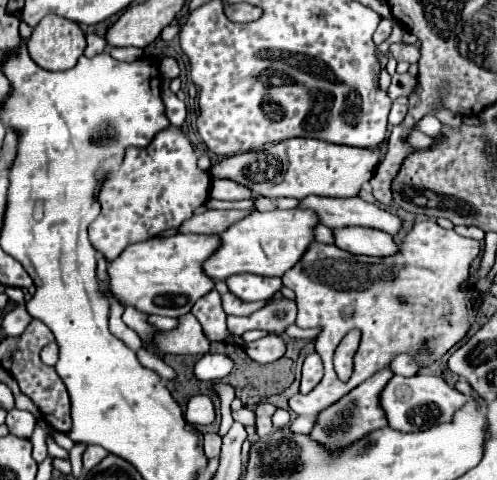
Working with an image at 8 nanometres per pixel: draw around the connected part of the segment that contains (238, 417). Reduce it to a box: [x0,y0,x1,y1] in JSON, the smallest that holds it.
[231,407,256,427]

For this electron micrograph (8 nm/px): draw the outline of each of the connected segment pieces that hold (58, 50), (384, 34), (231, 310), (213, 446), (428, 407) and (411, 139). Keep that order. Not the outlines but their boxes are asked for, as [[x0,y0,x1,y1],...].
[[29,15,85,71],[373,19,393,45],[221,293,265,315],[203,433,221,459],[381,375,467,433],[405,130,434,149]]

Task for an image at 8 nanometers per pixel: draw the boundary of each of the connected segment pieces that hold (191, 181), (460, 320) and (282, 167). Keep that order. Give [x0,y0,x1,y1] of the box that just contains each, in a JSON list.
[[89,125,211,261],[283,219,481,417],[209,139,379,197]]

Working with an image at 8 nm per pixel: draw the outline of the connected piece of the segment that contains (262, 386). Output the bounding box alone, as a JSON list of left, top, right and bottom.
[211,343,293,405]

